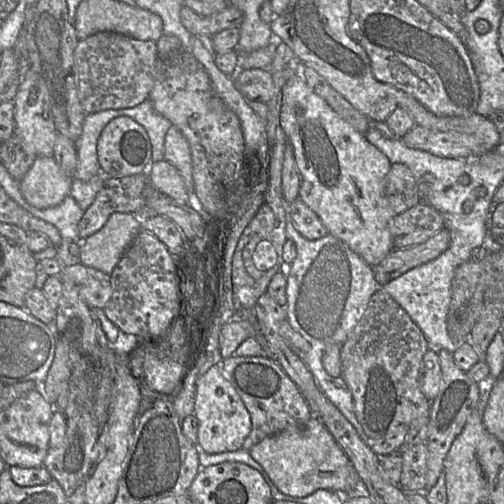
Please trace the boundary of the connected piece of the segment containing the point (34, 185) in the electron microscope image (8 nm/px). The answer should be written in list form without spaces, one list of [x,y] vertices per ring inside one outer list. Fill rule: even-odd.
[[[39,156],[19,183],[27,203],[47,209],[69,196],[72,181],[73,177],[59,167],[53,156]]]

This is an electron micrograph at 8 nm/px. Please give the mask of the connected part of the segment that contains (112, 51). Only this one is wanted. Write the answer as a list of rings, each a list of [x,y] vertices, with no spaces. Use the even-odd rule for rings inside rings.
[[[98,32],[78,41],[74,75],[80,104],[86,114],[132,108],[148,98],[153,87],[156,43],[116,32]]]

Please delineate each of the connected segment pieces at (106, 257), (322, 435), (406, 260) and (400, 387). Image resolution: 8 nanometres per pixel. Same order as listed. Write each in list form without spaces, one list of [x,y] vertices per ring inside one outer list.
[[[113,213],[99,231],[80,243],[80,263],[111,276],[140,230],[138,216]]]
[[[317,417],[302,427],[290,427],[264,438],[249,450],[276,487],[293,497],[306,497],[318,489],[339,493],[365,492],[365,486],[353,464],[334,437]]]
[[[442,228],[421,244],[404,249],[394,249],[379,264],[372,267],[374,277],[382,287],[412,268],[436,259],[449,247],[450,242],[449,230]]]
[[[378,289],[340,353],[340,376],[351,391],[357,420],[370,439],[384,437],[399,424],[430,417],[431,401],[419,387],[420,367],[428,349],[421,329],[388,293]]]

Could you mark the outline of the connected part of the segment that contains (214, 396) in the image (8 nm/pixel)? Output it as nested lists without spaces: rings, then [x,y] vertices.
[[[223,361],[212,366],[196,383],[194,415],[198,420],[197,445],[208,454],[242,449],[251,431],[251,417],[241,397],[225,378]]]

